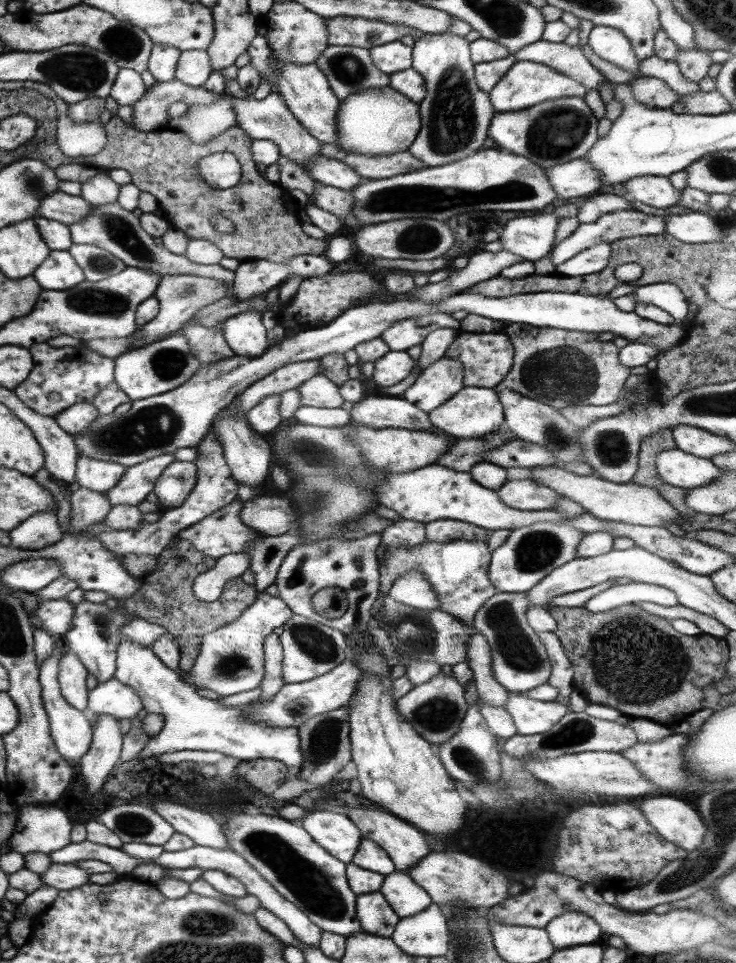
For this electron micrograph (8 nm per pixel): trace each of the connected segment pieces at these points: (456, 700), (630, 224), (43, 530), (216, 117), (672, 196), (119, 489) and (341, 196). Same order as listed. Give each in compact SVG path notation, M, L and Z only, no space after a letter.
M443 672L414 687L410 693L398 699L396 704L405 722L408 722L424 740L438 746L461 730L462 720L470 708L465 700L465 688L456 681L454 675Z
M636 210L617 211L601 218L598 218L593 224L580 224L576 231L568 236L564 241L560 242L552 251L552 264L558 267L566 260L570 260L582 252L599 244L600 242L612 243L622 238L634 238L636 236L659 236L660 234L667 233L667 225L665 218L660 216L649 216Z
M58 505L46 512L36 512L9 532L11 546L24 550L38 550L56 544L63 536L58 524Z
M227 95L214 104L190 105L186 114L170 119L167 129L185 132L196 144L202 144L237 123L232 98Z
M656 175L639 176L624 183L628 197L638 203L657 209L678 206L680 190L672 186L669 177Z
M174 453L159 454L134 466L126 467L121 480L109 492L106 492L110 505L139 505L146 500L150 492L154 491L162 471L174 461Z
M318 184L314 189L315 206L326 210L347 223L351 221L354 196L350 191L342 190L334 186Z

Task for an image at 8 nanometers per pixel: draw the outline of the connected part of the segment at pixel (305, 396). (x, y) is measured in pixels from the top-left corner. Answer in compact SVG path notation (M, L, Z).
M323 376L307 380L298 389L300 389L301 406L338 408L345 401L340 395L339 386Z

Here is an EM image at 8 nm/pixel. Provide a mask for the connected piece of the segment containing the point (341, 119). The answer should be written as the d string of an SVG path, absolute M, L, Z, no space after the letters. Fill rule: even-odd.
M390 86L368 88L346 97L340 101L336 120L339 148L364 156L386 156L407 151L422 129L419 104Z

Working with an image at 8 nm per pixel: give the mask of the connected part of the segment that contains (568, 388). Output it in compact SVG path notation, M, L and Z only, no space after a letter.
M501 321L500 332L508 336L513 345L515 356L513 357L512 368L500 384L493 389L498 392L504 389L512 389L529 399L536 399L538 402L548 403L556 410L576 405L604 406L616 402L620 398L622 388L628 383L627 378L631 375L628 366L622 366L617 348L612 341L600 342L597 340L599 333L578 332L553 328L536 328L524 323Z

